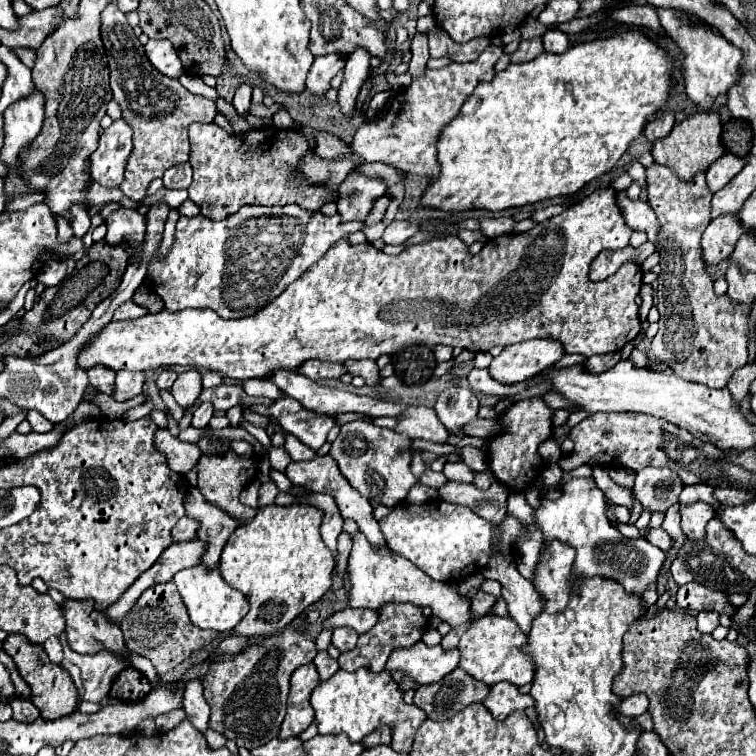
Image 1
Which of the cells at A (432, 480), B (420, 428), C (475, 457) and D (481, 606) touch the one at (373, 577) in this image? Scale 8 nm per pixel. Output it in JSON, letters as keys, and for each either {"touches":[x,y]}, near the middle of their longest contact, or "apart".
{"A":"apart","B":"apart","C":"apart","D":{"touches":[469,610]}}

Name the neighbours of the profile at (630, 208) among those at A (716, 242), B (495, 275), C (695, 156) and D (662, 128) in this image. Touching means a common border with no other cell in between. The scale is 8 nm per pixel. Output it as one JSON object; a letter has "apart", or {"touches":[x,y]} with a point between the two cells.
{"A":"apart","B":{"touches":[622,214]},"C":"apart","D":"apart"}

